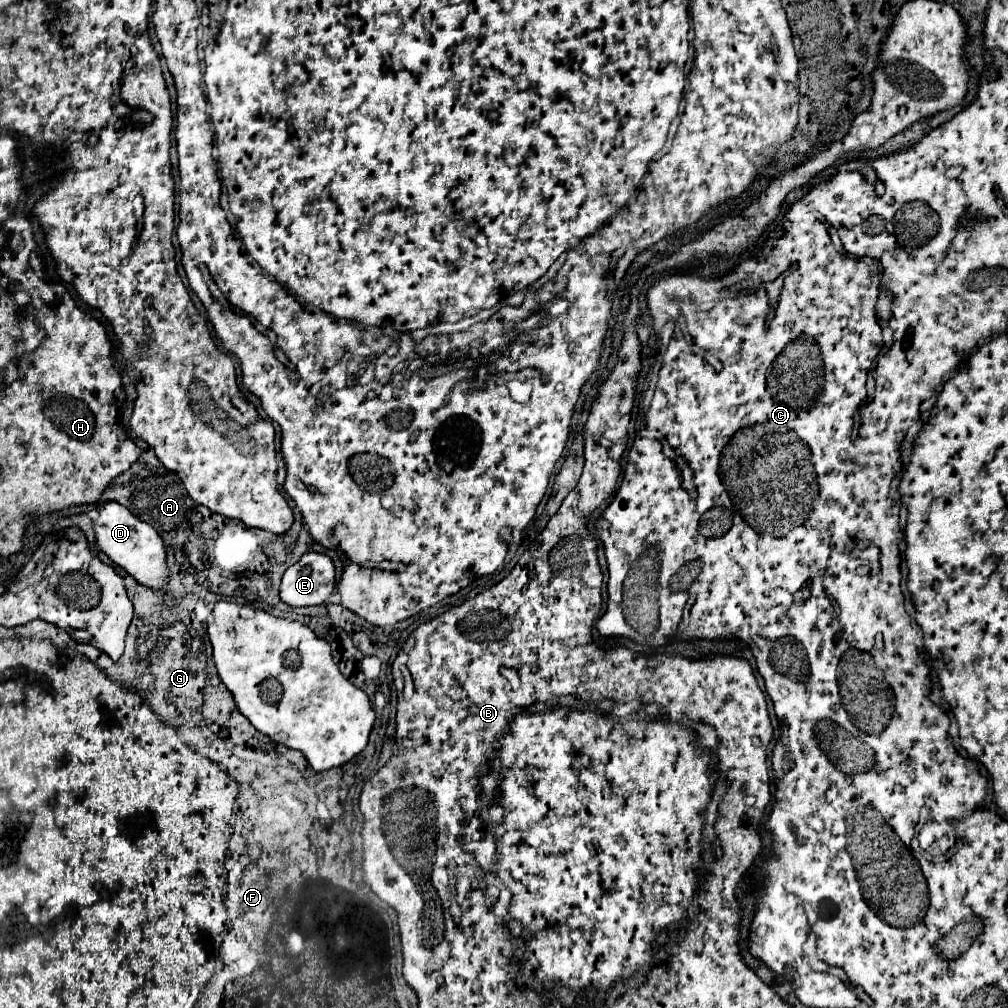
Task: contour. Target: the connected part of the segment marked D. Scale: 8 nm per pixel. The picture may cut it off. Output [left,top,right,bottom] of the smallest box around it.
[94,502,168,590]

